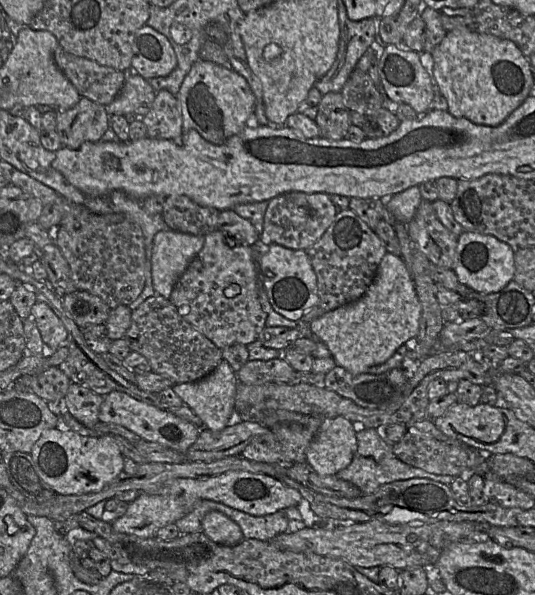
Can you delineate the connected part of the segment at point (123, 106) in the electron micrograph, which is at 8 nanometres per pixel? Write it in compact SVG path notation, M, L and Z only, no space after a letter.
M129 70L125 72L125 83L117 97L108 105L106 111L109 116L128 113L145 116L154 103L157 92L142 76Z

